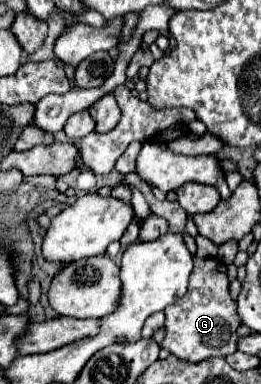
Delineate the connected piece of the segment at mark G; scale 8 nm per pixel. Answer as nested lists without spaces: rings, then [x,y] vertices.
[[[196,258],[186,298],[174,302],[174,306],[166,306],[164,314],[166,338],[160,346],[168,348],[174,356],[188,362],[202,362],[212,356],[228,356],[236,352],[236,328],[240,326],[240,318],[236,314],[236,304],[232,302],[228,292],[226,266],[220,260]]]

